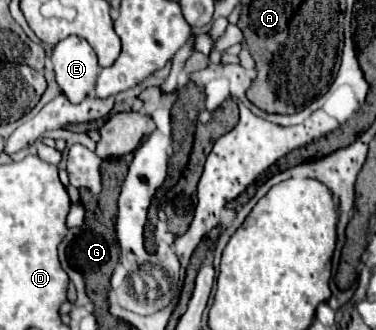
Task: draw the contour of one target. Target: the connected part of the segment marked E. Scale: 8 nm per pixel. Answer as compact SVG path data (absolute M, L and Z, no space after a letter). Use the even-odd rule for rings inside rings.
M73 35L65 37L53 47L51 61L55 81L69 101L81 103L95 89L101 67L97 65L95 51L85 39Z

